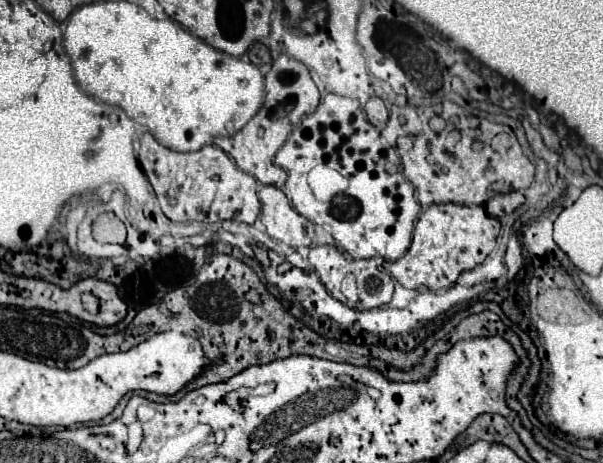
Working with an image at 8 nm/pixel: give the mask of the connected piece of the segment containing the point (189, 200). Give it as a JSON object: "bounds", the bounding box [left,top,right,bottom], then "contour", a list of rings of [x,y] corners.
{"bounds":[139,134,261,224],"contour":[[[151,134],[141,138],[139,162],[145,170],[163,214],[173,222],[223,222],[237,220],[253,224],[259,216],[261,204],[257,198],[257,182],[253,176],[237,170],[227,154],[217,146],[203,146],[197,152],[175,152],[161,146]]]}

